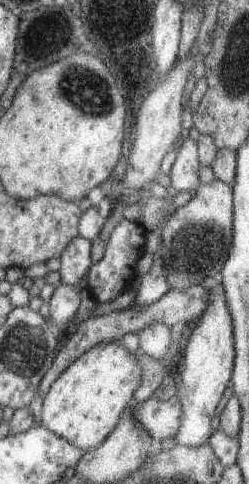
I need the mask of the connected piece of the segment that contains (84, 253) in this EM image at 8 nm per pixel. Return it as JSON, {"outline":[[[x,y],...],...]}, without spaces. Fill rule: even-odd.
{"outline":[[[78,235],[62,250],[59,270],[62,283],[77,287],[78,282],[87,277],[90,266],[94,264],[90,259],[90,249],[92,241]]]}

